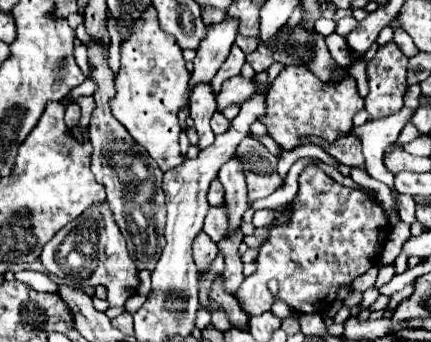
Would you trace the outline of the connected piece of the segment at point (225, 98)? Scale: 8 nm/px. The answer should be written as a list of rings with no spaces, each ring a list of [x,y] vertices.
[[[242,75],[232,77],[232,79],[224,81],[222,91],[220,91],[220,95],[216,97],[218,109],[222,111],[222,109],[228,107],[230,103],[244,101],[244,99],[248,99],[248,95],[252,95],[252,79],[246,79],[246,77],[242,77]]]

